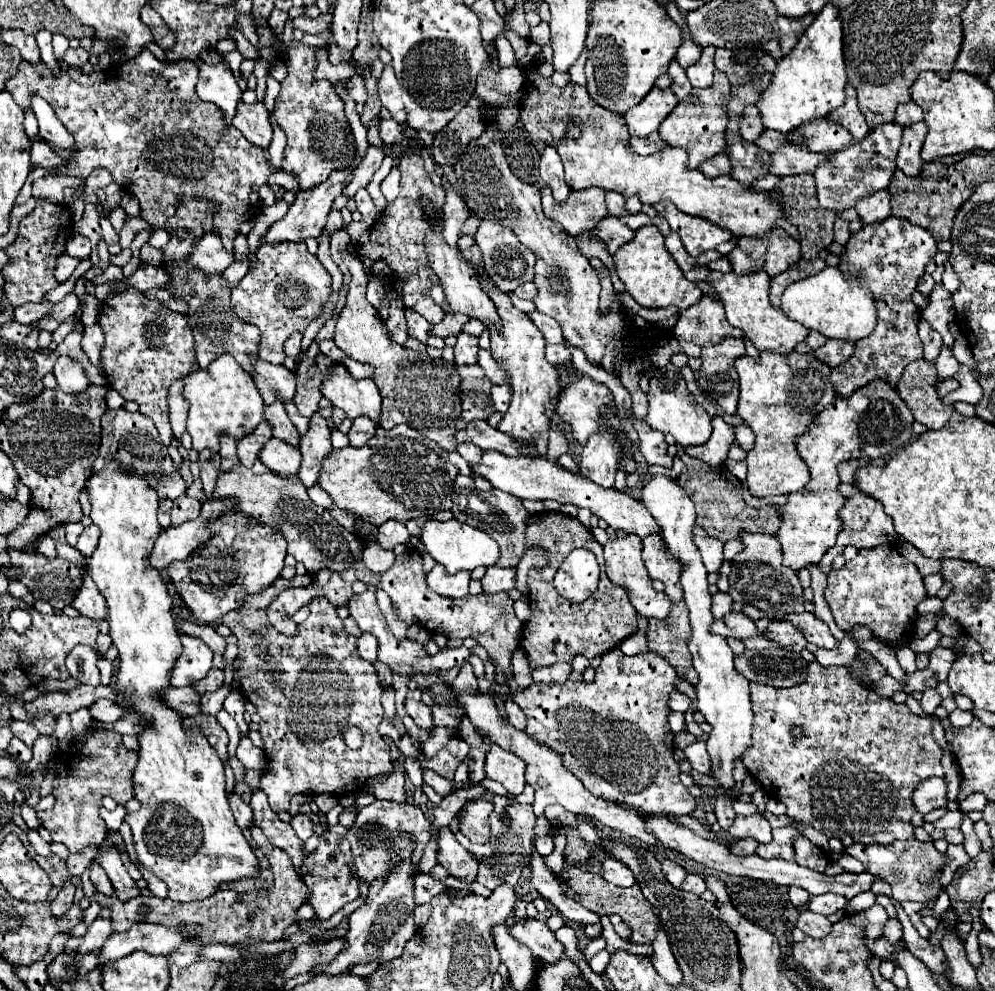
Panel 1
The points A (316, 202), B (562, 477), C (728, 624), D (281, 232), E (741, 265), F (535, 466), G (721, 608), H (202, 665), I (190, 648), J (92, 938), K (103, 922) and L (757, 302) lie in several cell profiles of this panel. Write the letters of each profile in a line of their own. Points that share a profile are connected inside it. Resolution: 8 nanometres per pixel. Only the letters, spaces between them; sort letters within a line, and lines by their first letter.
A D
B F
C
E
G
H I
J K
L

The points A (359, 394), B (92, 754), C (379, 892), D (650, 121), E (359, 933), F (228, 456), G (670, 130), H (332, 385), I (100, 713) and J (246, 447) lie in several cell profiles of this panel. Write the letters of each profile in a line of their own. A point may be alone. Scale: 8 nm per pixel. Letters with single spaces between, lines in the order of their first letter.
A H
B
C E
D
F
G
I
J

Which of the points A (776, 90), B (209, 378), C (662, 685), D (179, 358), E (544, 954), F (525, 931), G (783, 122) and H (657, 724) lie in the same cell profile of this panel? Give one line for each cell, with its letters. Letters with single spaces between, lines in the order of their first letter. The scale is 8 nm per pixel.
A G
B
C H
D
E F

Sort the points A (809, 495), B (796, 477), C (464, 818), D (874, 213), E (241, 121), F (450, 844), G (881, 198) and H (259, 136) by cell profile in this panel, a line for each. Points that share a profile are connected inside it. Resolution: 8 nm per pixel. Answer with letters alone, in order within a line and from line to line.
A
B
C
D G
E H
F

